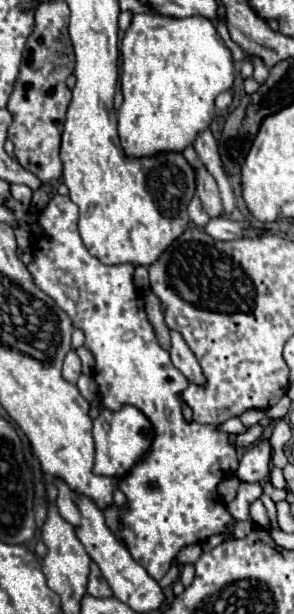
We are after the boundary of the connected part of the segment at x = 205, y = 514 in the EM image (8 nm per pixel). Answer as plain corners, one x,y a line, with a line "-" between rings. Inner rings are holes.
56,194
46,208
38,212
38,224
42,226
42,236
36,242
34,260
28,264
28,272
34,280
34,284
46,292
72,320
72,326
80,328
86,336
84,346
94,354
96,358
96,384
102,394
102,404
110,410
118,410
124,404
132,404
140,408
150,422
154,424
156,438
152,442
152,448
148,456
138,462
122,480
120,490
128,498
128,508
110,506
104,510
108,528
124,542
132,558
146,568
146,572
160,580
168,568
174,556
180,552
180,548
188,544
200,544
208,540
214,534
232,532
236,526
236,518
230,516
226,504
220,500
216,486
222,478
230,476
238,468
238,456
236,448
228,444
228,434
222,434
216,430
216,426
198,424
198,422
186,422
180,412
180,400
178,394
186,390
188,378
172,366
170,354
160,348
154,336
154,328
146,318
144,312
144,300
136,292
132,274
132,264
116,264
108,266
102,264
98,258
94,258
86,246
82,244
82,238
78,234
78,208
68,196

